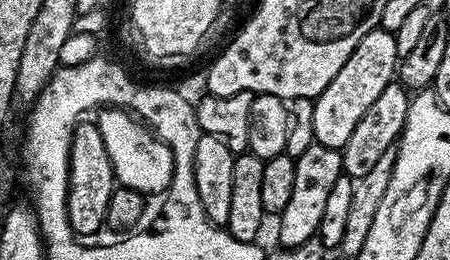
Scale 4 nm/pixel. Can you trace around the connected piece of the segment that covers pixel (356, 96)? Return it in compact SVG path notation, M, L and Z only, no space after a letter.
M379 26L364 34L364 38L360 38L360 46L352 50L352 58L340 66L340 74L336 74L336 78L332 78L332 82L328 82L325 90L314 100L312 130L315 141L341 150L352 135L352 130L356 130L356 122L364 118L364 110L368 110L368 106L376 102L380 90L395 79L399 63L396 38L392 32L385 32Z

